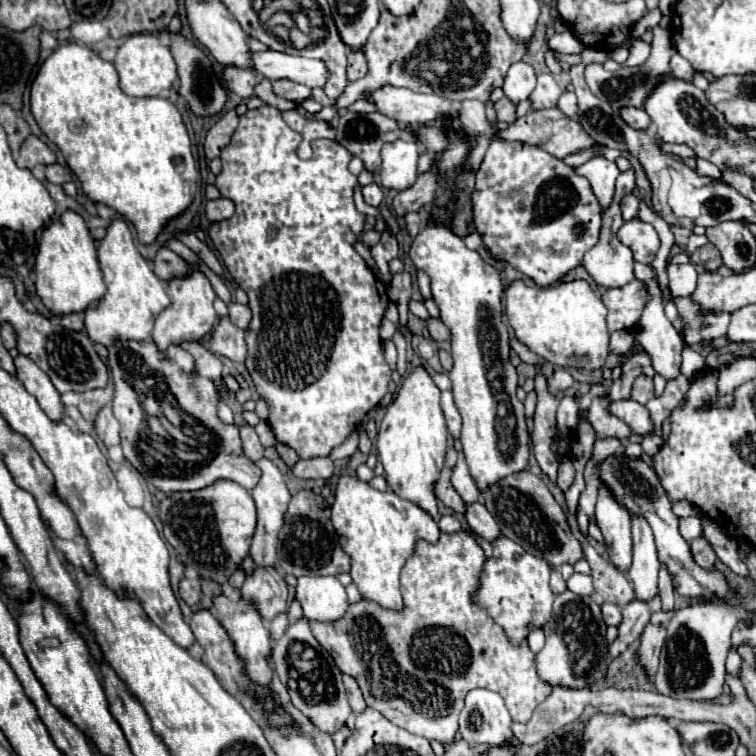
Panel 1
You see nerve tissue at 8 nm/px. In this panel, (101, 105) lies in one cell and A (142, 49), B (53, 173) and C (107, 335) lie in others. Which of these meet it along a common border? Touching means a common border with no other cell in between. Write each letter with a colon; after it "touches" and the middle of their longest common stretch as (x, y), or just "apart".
A: touches (129, 94)
B: touches (68, 169)
C: touches (128, 223)

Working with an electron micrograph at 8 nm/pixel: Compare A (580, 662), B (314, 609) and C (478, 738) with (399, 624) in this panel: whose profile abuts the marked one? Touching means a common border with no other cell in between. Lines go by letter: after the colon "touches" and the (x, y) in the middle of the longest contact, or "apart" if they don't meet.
A: touches (538, 674)
B: touches (333, 620)
C: touches (490, 690)

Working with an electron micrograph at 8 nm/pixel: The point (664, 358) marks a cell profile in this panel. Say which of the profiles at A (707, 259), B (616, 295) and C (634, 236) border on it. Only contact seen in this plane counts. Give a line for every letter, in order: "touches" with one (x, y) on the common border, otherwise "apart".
A: apart
B: touches (646, 303)
C: touches (643, 264)

